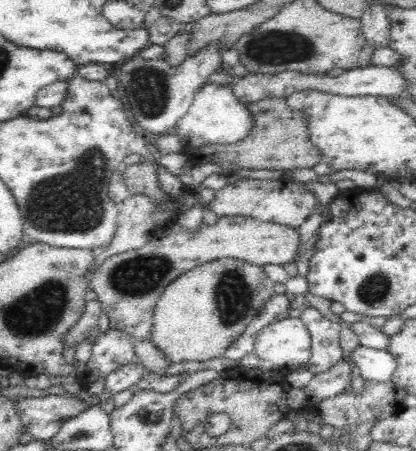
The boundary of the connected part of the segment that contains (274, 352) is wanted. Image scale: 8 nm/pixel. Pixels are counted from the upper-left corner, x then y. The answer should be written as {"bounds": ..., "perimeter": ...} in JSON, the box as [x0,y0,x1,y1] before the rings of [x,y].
{"bounds":[253,317,311,368],"perimeter":[[[300,317],[276,319],[256,333],[253,352],[273,368],[302,368],[311,357],[310,332]]]}

